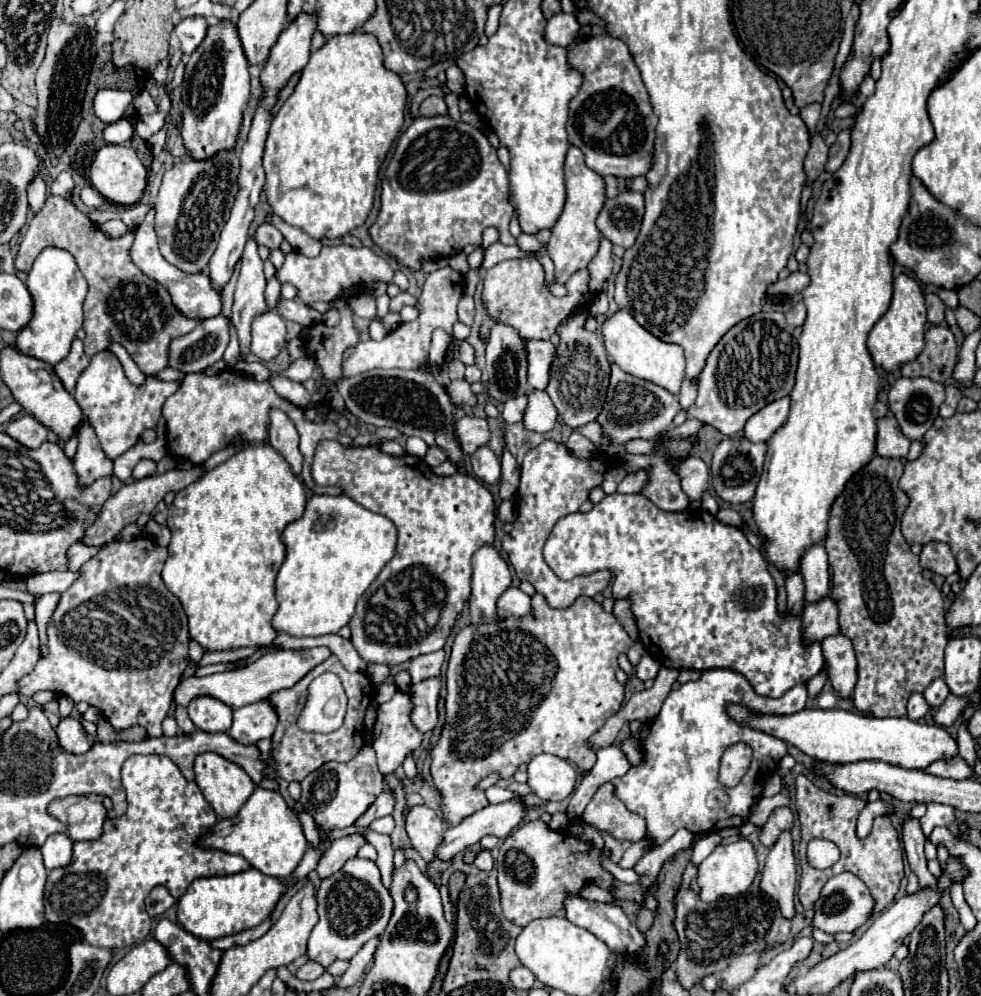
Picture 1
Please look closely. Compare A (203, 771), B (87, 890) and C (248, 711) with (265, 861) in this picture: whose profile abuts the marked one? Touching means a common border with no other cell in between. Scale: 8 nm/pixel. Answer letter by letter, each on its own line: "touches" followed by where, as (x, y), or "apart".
A: touches (240, 807)
B: touches (222, 850)
C: apart

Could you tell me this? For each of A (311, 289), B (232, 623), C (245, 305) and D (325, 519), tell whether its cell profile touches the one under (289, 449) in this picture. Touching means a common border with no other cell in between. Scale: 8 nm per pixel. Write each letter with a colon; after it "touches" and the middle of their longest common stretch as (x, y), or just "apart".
A: apart
B: touches (284, 458)
C: apart
D: apart

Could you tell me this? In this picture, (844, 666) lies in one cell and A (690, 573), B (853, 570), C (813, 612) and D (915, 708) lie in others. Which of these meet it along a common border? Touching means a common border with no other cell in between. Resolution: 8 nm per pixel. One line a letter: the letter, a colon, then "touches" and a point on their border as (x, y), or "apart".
A: touches (822, 655)
B: touches (855, 659)
C: touches (830, 635)
D: apart

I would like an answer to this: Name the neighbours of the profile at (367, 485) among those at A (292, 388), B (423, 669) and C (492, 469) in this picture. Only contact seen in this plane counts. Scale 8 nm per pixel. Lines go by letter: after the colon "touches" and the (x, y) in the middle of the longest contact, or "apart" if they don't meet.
A: apart
B: touches (426, 653)
C: touches (480, 481)

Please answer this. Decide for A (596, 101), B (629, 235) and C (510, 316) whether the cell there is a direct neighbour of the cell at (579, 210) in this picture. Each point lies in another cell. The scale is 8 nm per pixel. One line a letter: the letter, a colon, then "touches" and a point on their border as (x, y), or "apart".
A: touches (585, 162)
B: touches (596, 219)
C: touches (573, 274)

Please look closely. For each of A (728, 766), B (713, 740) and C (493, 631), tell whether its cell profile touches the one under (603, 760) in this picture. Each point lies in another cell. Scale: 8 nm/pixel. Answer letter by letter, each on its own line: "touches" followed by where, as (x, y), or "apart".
A: apart
B: touches (623, 774)
C: touches (593, 762)

